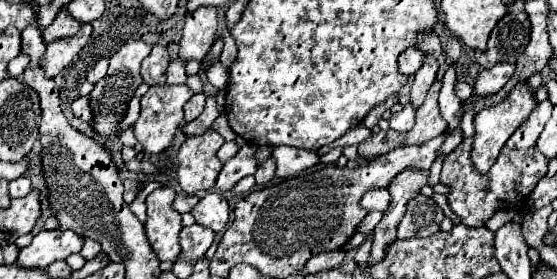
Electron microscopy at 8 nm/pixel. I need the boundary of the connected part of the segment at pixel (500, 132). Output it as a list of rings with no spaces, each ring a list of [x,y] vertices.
[[[520,82],[514,86],[514,90],[508,94],[508,98],[494,106],[494,108],[488,108],[488,110],[482,110],[480,114],[476,114],[474,118],[474,128],[476,128],[476,134],[474,134],[474,142],[472,142],[472,152],[470,152],[470,158],[472,158],[472,164],[474,168],[480,172],[480,174],[486,174],[488,168],[496,162],[502,146],[506,144],[506,140],[510,138],[510,134],[514,134],[514,130],[530,116],[530,112],[534,110],[536,106],[536,100],[532,96],[534,92],[528,88],[526,82]]]

